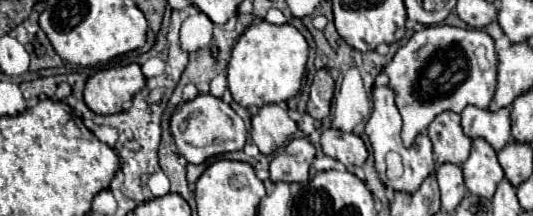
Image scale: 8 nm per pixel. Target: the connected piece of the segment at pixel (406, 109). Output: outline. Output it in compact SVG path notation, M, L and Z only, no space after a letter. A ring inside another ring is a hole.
M435 24L415 32L405 46L397 50L393 60L385 66L391 88L395 88L395 102L403 118L403 144L411 146L415 136L431 124L431 120L445 110L461 112L467 104L475 104L479 108L487 108L497 86L497 56L493 38L483 28L457 28Z

